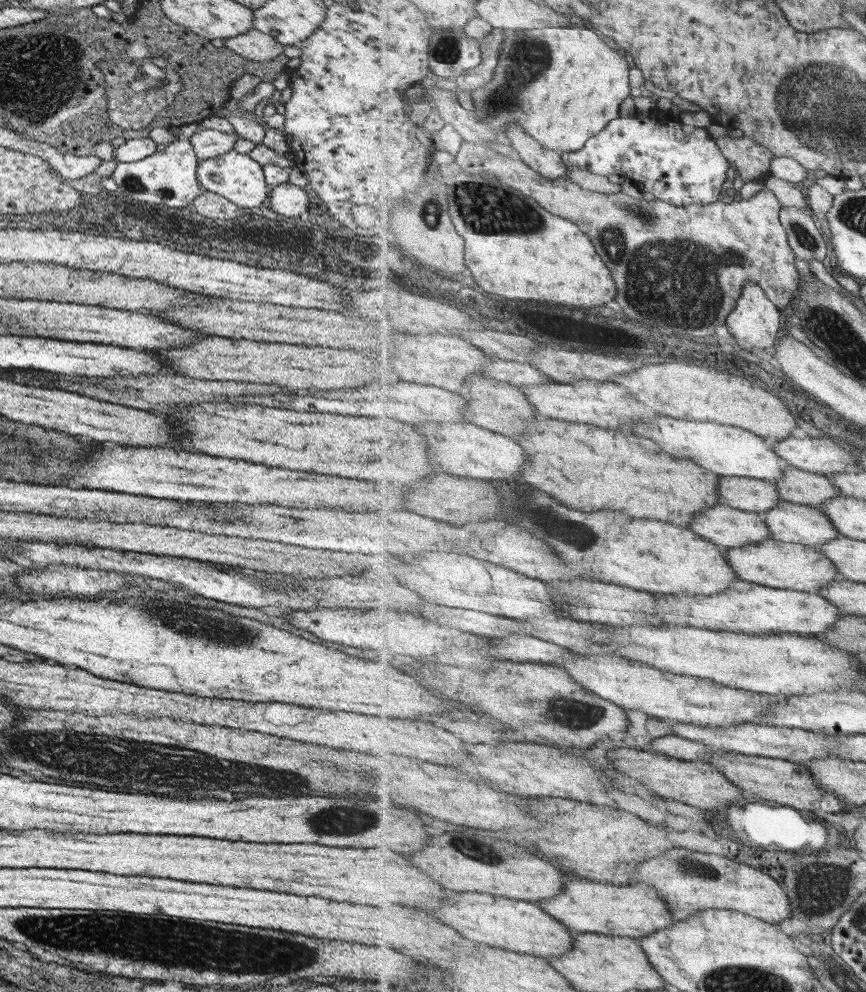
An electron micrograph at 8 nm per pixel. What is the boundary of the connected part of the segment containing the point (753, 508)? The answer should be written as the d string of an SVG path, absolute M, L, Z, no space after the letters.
M722 476L720 504L752 513L765 513L783 501L776 481Z

